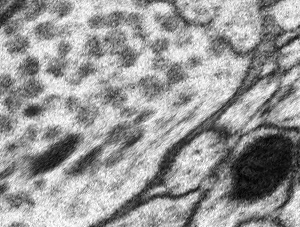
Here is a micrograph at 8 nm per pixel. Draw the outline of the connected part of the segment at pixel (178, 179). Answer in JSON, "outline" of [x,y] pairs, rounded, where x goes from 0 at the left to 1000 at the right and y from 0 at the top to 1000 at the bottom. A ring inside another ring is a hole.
{"outline":[[[707,559],[657,590],[623,634],[597,652],[573,700],[563,705],[557,753],[530,775],[537,806],[563,837],[557,855],[597,868],[600,859],[627,855],[633,841],[650,841],[663,824],[663,806],[683,780],[703,775],[747,696],[767,678],[803,599],[797,581],[777,595]]]}

